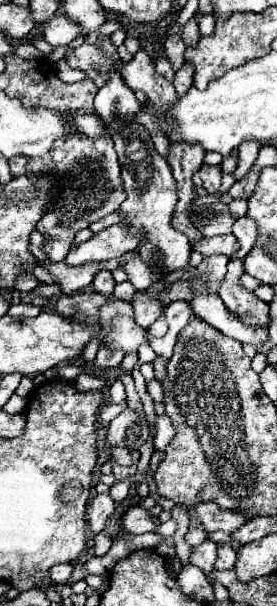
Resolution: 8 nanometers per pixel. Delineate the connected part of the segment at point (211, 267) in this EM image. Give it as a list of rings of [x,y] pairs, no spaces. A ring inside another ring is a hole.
[[[219,254],[219,256],[205,256],[203,262],[197,266],[197,272],[201,274],[201,278],[209,284],[209,292],[217,294],[217,288],[221,284],[221,276],[225,276],[227,262],[229,262],[229,258]]]

